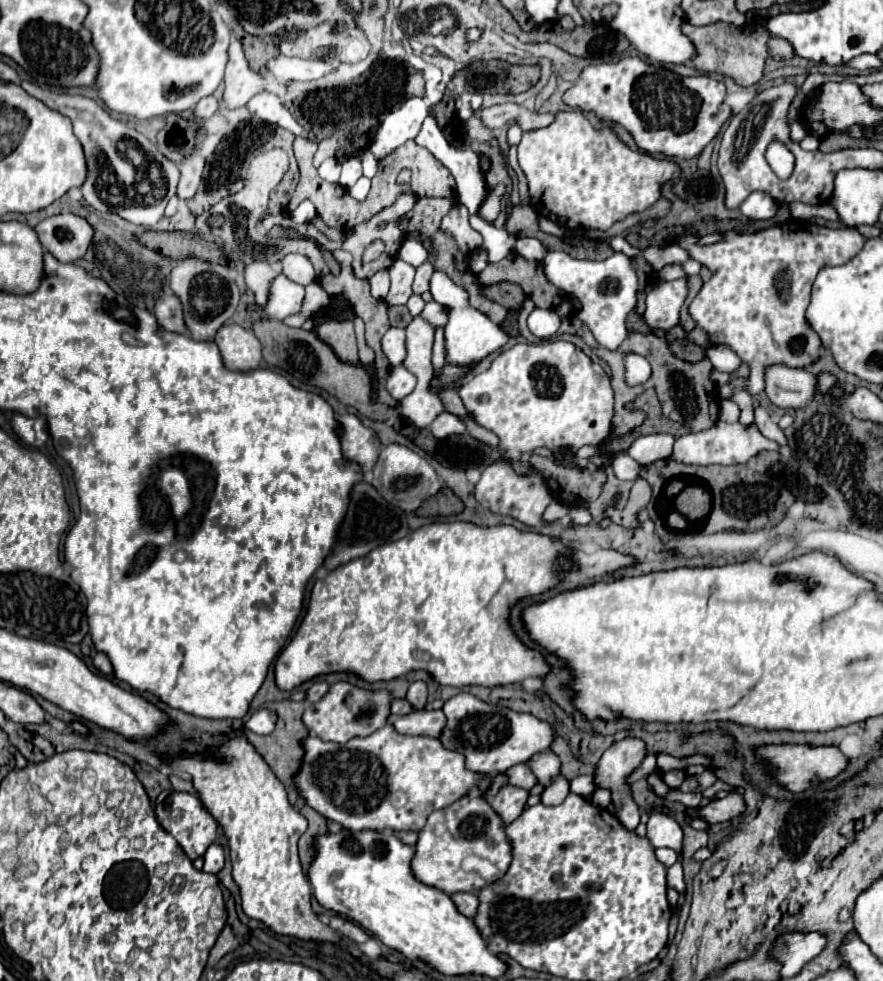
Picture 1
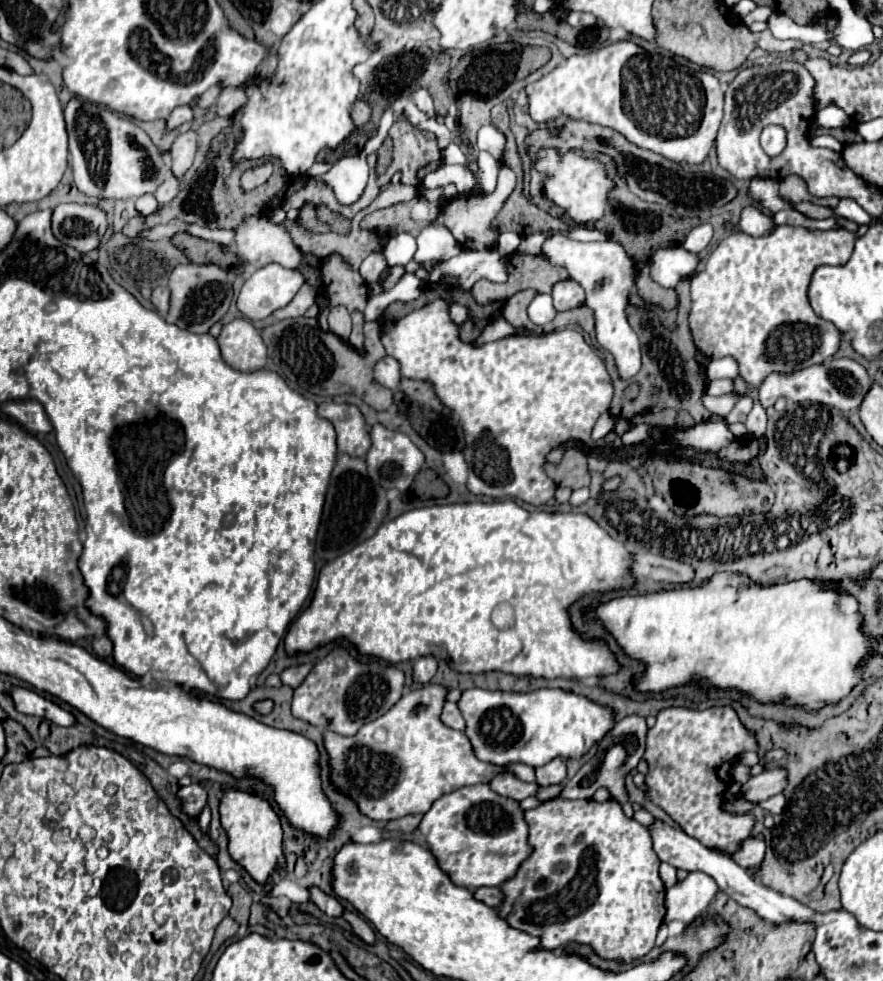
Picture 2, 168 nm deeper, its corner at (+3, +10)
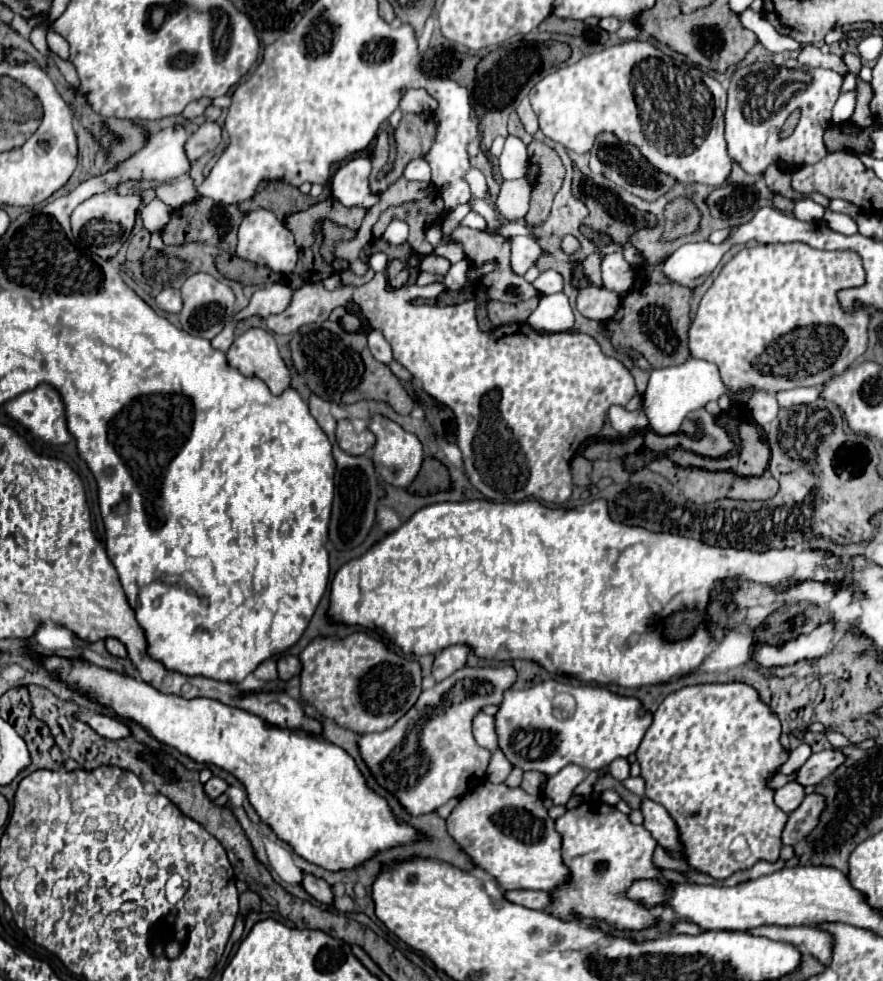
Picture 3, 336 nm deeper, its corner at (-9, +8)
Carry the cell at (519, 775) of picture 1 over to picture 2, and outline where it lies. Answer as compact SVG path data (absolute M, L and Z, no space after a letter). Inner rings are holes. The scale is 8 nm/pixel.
M428 684L424 688L416 688L404 694L382 718L368 722L354 736L340 736L330 730L324 732L324 748L328 752L330 764L330 782L340 794L352 798L364 816L386 822L408 814L424 814L442 794L454 792L468 784L488 784L494 776L506 772L504 766L494 766L490 762L478 760L472 752L468 738L462 732L452 730L440 722L444 696L446 688L438 684Z

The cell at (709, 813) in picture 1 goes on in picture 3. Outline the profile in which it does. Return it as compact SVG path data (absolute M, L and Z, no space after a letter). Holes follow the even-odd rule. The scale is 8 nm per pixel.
M822 750L818 754L812 754L808 762L798 770L796 782L800 782L802 786L818 784L844 762L846 762L846 754L840 750Z

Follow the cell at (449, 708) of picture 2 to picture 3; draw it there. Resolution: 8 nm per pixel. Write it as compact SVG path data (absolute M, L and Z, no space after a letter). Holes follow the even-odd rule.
M480 712L474 718L474 738L482 748L488 748L490 752L498 750L498 734L494 728L494 716Z

